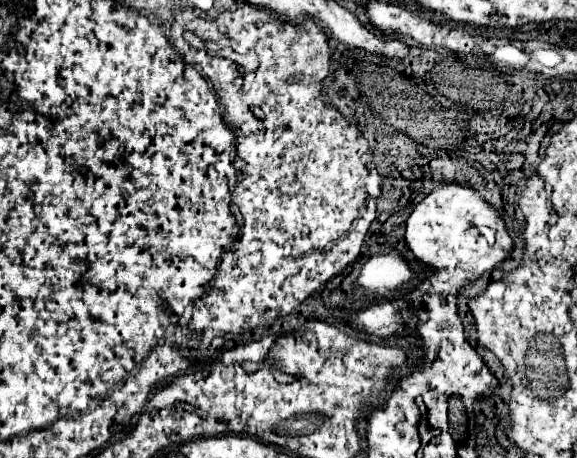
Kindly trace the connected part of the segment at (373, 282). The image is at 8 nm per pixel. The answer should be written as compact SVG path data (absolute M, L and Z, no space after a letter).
M392 249L386 255L374 255L364 267L358 277L360 289L372 291L376 297L388 295L390 291L398 289L406 281L414 277L408 263Z

